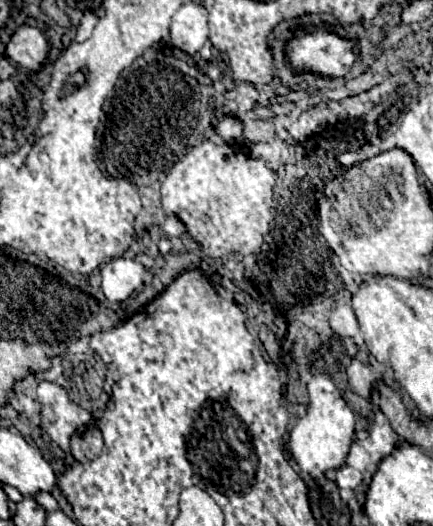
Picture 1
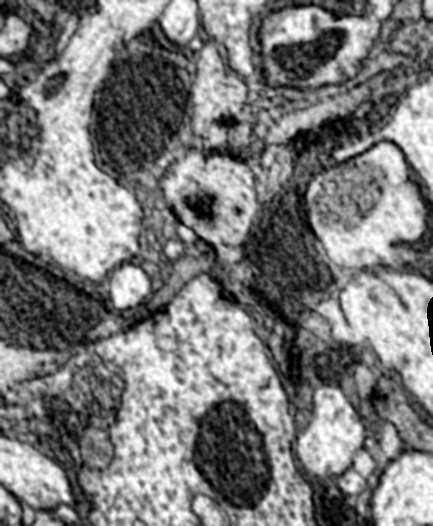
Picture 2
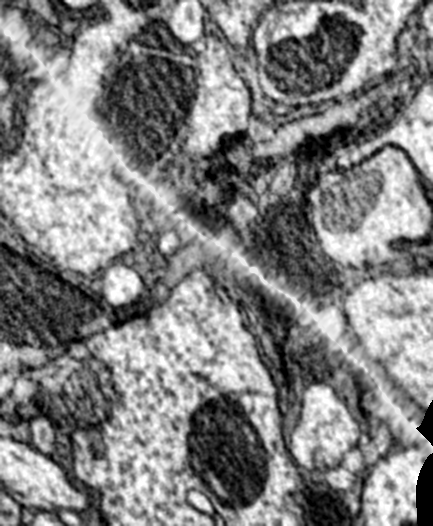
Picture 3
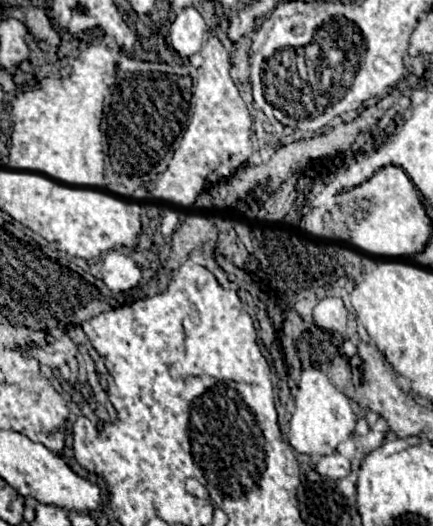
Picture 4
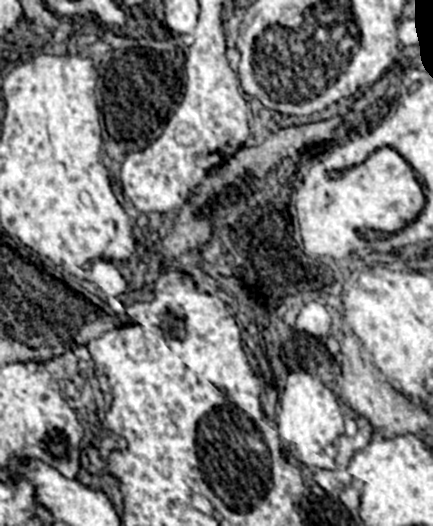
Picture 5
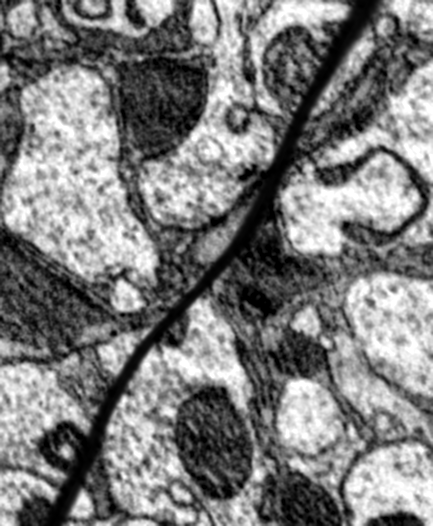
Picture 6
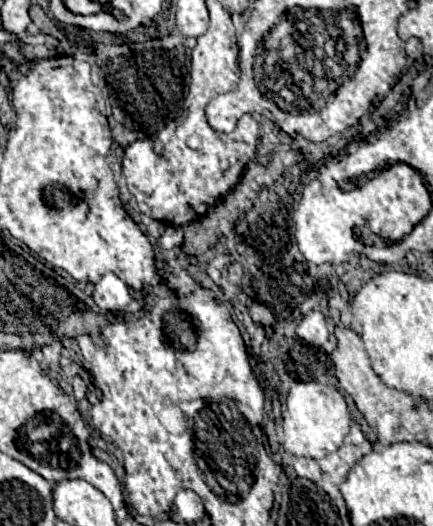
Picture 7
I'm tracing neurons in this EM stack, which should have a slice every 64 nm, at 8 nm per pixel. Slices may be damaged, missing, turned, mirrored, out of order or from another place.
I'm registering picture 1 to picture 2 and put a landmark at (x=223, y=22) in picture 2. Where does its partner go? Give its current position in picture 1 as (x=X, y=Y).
(x=233, y=29)

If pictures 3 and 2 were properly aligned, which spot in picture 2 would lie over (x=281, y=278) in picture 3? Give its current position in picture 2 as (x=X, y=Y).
(x=277, y=272)

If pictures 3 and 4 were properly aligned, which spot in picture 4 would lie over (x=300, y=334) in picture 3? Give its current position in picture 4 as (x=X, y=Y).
(x=299, y=318)

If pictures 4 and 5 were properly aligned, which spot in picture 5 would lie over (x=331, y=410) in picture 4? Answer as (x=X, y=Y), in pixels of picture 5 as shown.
(x=320, y=411)

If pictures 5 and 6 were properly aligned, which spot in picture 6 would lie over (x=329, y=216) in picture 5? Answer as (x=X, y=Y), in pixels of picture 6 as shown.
(x=323, y=216)

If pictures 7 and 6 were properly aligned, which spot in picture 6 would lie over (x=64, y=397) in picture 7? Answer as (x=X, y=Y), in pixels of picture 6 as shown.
(x=82, y=407)

